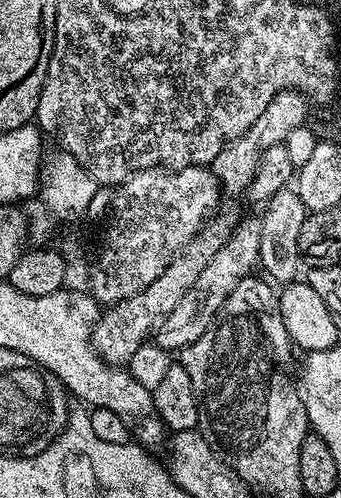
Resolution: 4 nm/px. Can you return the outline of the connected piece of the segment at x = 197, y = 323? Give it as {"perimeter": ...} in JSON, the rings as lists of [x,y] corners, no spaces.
{"perimeter":[[[260,218],[245,219],[238,225],[231,237],[228,236],[222,242],[215,257],[211,257],[211,261],[207,261],[207,269],[203,269],[203,273],[199,273],[195,285],[185,294],[183,301],[179,301],[179,305],[175,305],[175,309],[171,309],[171,313],[167,313],[167,317],[157,324],[155,341],[158,345],[170,353],[180,353],[195,341],[199,341],[199,337],[203,337],[203,333],[207,333],[210,325],[217,320],[217,314],[221,312],[227,297],[235,291],[241,281],[254,274],[258,268],[261,257],[259,253],[261,237]]]}

